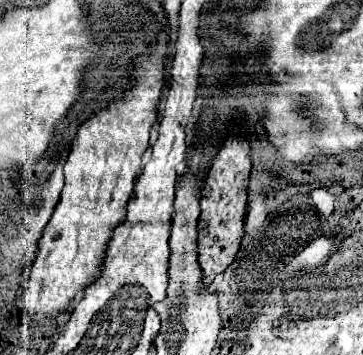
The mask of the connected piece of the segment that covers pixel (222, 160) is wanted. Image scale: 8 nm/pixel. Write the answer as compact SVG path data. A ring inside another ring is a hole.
M229 139L219 149L213 167L209 171L205 189L201 191L201 215L197 225L197 247L199 247L199 267L203 271L203 285L209 287L215 279L215 275L223 273L235 259L239 251L241 237L245 233L245 207L247 207L247 183L249 183L249 171L251 171L251 159L249 159L251 143L247 139Z

